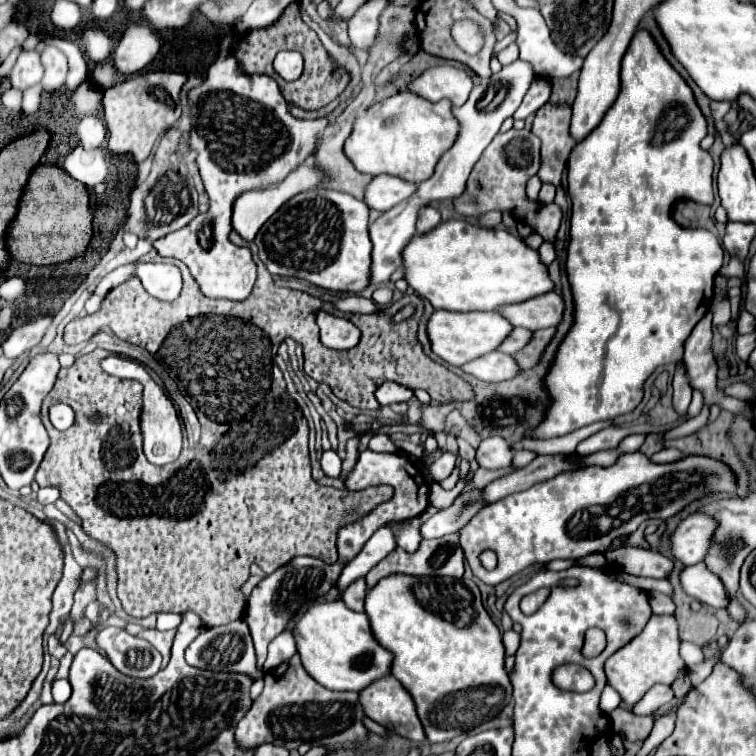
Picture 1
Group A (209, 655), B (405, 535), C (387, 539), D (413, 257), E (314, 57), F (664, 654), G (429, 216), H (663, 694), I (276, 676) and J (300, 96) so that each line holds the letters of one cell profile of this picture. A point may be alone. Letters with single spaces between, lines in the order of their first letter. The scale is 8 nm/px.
A
B
C
D
E J
F
G
H
I

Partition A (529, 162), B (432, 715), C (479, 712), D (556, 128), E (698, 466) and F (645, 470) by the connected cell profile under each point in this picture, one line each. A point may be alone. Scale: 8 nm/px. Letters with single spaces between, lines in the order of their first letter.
A
B C
D
E F

